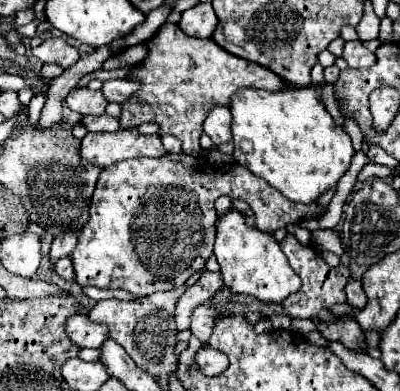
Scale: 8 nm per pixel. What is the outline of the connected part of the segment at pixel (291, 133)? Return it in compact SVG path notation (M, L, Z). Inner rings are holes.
M312 87L284 91L238 89L230 99L234 159L256 177L266 179L284 197L312 203L326 189L336 187L354 155L350 135L334 123Z

